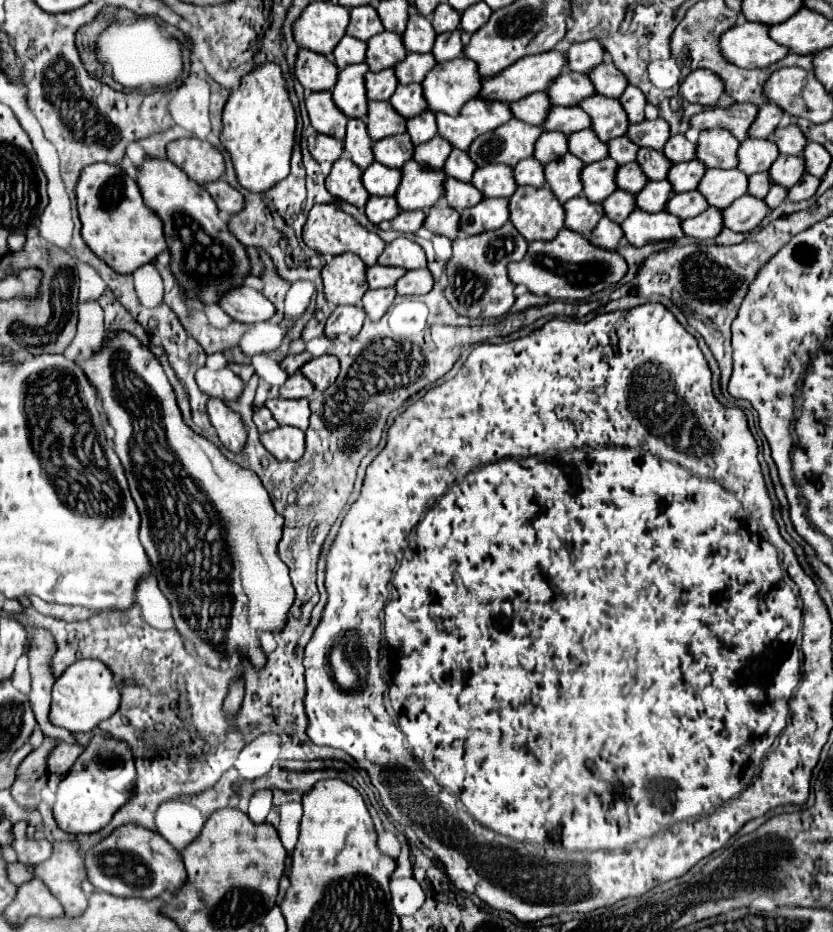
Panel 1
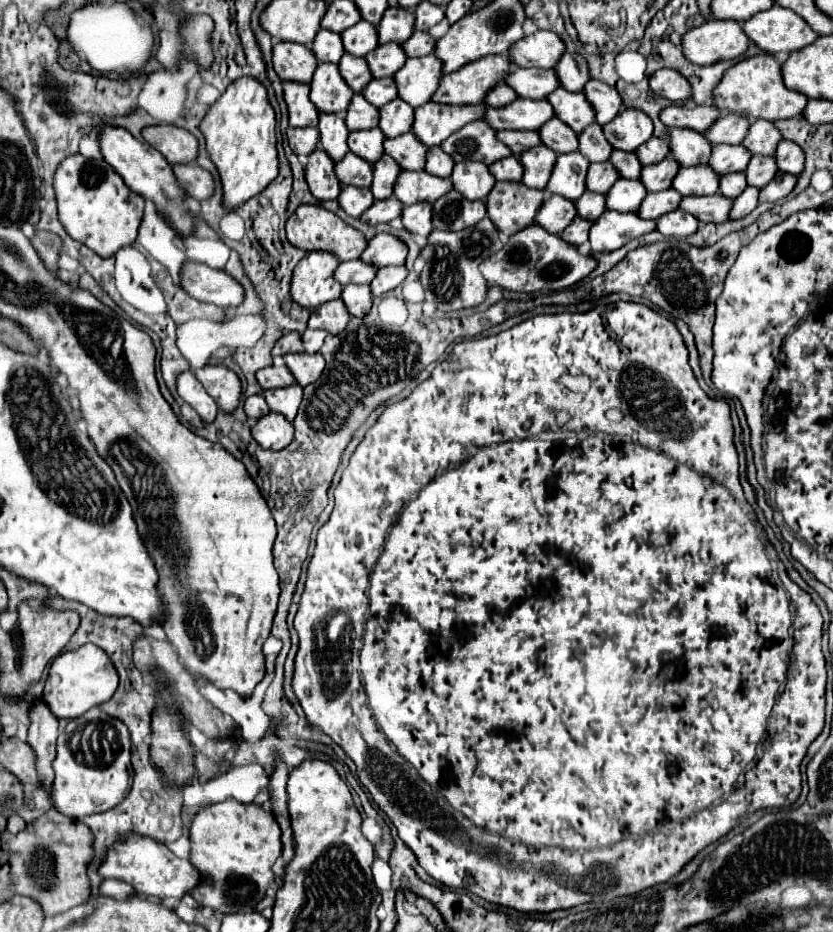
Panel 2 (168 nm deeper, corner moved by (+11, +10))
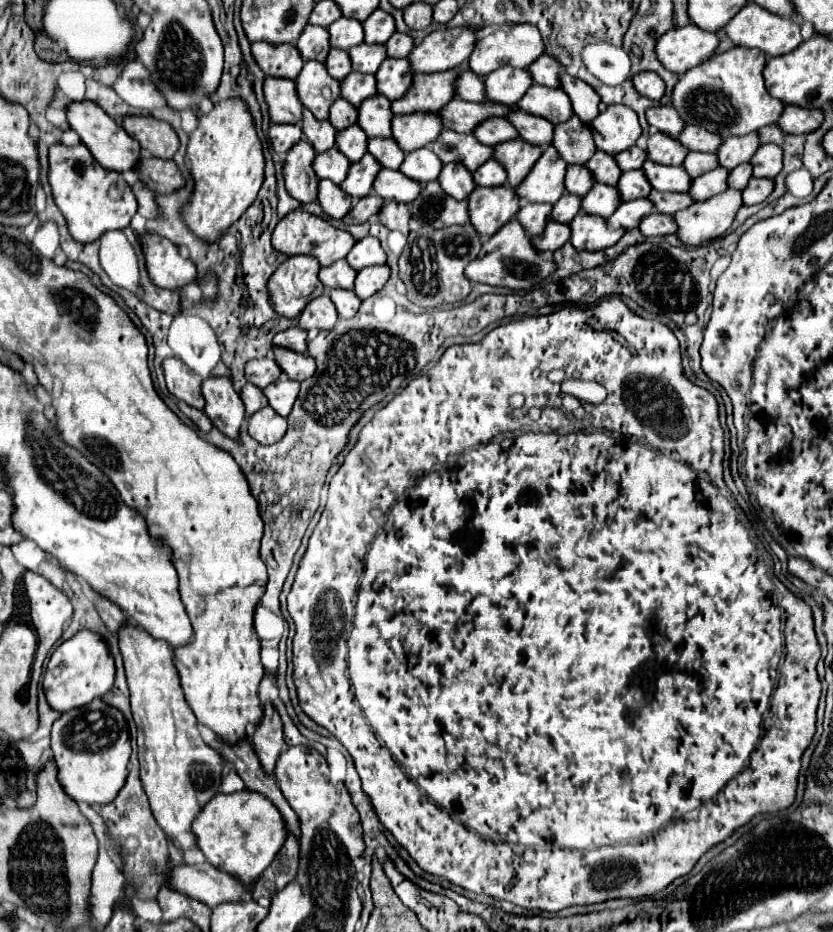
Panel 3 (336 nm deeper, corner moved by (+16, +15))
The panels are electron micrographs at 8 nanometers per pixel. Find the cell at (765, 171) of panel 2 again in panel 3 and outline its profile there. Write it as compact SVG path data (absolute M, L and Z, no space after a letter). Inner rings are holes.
M744 163L744 165L738 165L736 169L730 171L730 177L728 177L728 185L734 187L734 189L744 189L744 185L748 185L752 177L752 163Z

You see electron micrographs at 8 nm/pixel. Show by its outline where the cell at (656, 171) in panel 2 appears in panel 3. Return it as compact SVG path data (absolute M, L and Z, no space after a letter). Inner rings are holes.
M636 169L636 171L622 173L622 177L618 181L618 189L620 189L622 201L648 197L648 193L652 191L652 187L648 185L648 179L644 177L644 169Z

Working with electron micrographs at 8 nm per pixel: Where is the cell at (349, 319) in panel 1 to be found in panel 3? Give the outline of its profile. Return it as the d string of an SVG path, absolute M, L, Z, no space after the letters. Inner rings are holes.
M322 295L322 297L316 297L312 299L304 311L300 313L300 321L298 325L302 329L332 329L338 321L338 313L336 313L336 307L332 305L330 297L328 295Z

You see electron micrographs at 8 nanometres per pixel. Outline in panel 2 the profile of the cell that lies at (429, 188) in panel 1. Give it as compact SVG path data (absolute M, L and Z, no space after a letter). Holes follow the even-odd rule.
M383 154L375 164L373 164L373 182L369 186L371 194L375 200L385 200L391 196L391 190L393 190L393 182L397 180L397 164L387 156Z

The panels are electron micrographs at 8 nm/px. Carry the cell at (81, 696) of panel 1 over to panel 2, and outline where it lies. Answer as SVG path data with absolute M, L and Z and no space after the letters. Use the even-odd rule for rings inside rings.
M83 644L75 650L67 650L61 656L57 656L49 668L49 676L45 682L43 700L49 706L49 710L57 718L73 720L87 712L93 706L99 706L107 702L113 692L117 690L117 670L111 662L111 658L95 644Z

